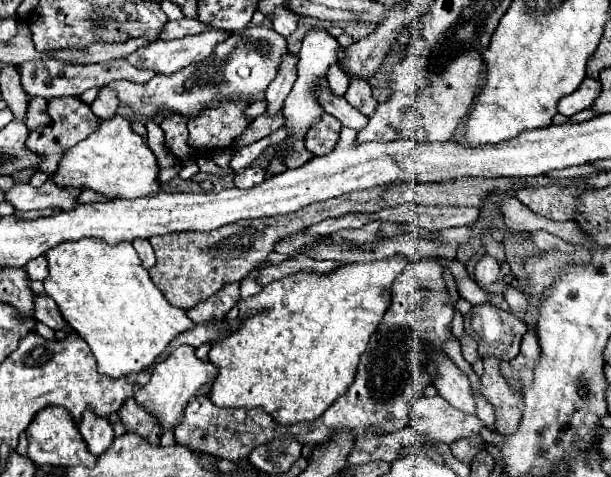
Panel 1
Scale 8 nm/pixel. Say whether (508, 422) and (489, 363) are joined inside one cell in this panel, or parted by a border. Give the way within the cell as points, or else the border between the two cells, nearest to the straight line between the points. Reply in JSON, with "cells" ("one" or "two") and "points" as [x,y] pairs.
{"cells":"one","points":[[506,393]]}

